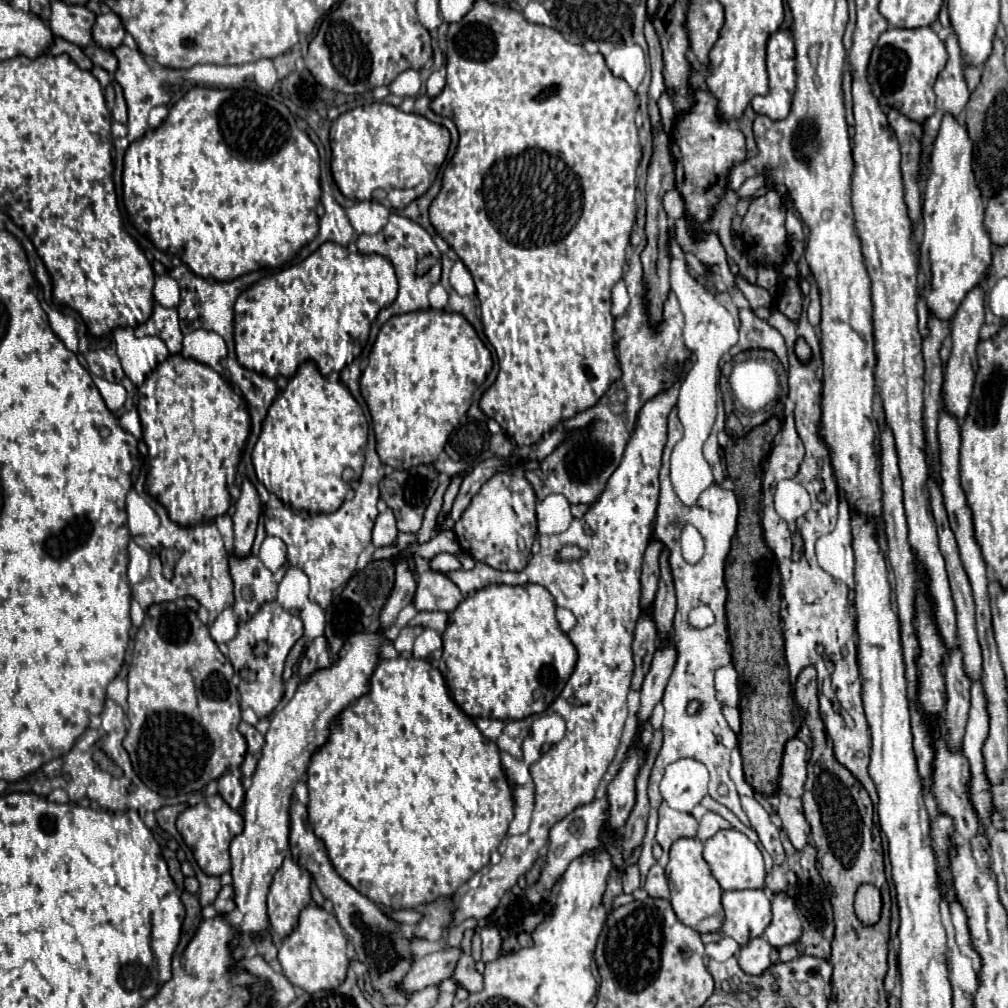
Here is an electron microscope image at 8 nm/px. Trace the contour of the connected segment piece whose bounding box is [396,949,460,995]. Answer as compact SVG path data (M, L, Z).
M442 949L432 955L426 955L424 959L416 961L410 967L404 979L396 985L396 989L404 991L406 995L412 995L420 989L426 989L428 985L438 985L440 981L452 975L458 957L460 957L460 949Z

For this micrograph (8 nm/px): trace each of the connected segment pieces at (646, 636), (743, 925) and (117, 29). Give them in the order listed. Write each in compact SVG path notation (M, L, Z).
M650 613L638 619L632 651L634 651L634 665L636 665L634 677L632 677L632 689L640 691L642 681L652 665L652 657L656 653L656 625Z
M760 889L726 891L722 895L722 907L722 933L732 937L740 947L744 947L750 939L760 937L772 921L770 901Z
M106 13L98 15L96 23L92 27L92 39L102 47L102 49L114 49L122 43L124 37L124 25L116 13Z

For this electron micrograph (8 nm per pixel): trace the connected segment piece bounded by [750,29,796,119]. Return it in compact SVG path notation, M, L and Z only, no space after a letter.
M778 29L776 33L770 35L768 39L768 79L770 79L770 91L764 97L754 97L752 99L752 109L758 115L766 115L770 119L784 119L790 113L792 97L794 97L794 87L796 87L796 73L794 73L794 39L788 29Z

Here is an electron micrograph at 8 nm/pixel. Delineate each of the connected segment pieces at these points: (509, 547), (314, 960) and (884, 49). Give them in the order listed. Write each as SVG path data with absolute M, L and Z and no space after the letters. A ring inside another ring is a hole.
M498 471L494 473L480 491L472 497L470 507L462 513L460 521L454 525L460 549L480 563L486 563L500 571L520 571L528 563L530 547L538 535L536 529L536 493L528 485L526 477L514 473ZM518 537L524 539L526 551L520 553L516 547Z
M308 905L300 911L298 925L294 931L282 939L278 947L278 961L284 969L288 981L296 987L302 987L308 993L322 989L336 989L348 971L346 955L346 937L334 915L326 913L318 905Z
M890 27L878 39L872 49L872 57L868 63L868 83L878 99L878 103L890 109L896 109L910 117L912 121L924 123L930 115L934 115L934 83L948 61L948 51L938 35L930 27L922 29L896 29Z

